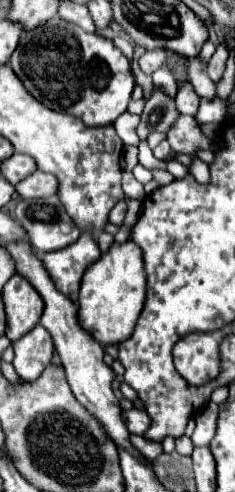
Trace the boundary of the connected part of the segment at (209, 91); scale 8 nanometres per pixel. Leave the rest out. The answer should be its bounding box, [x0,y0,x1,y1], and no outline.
[191,59,215,99]

